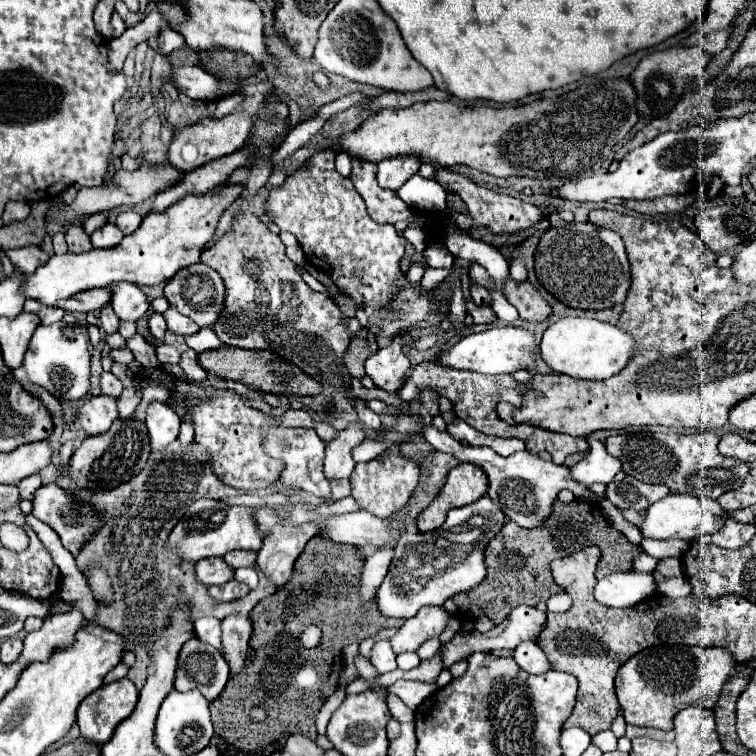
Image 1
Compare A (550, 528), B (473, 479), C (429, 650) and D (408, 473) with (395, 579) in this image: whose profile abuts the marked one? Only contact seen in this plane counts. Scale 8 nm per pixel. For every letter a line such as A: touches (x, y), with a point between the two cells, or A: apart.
A: touches (486, 547)
B: touches (447, 514)
C: apart
D: apart

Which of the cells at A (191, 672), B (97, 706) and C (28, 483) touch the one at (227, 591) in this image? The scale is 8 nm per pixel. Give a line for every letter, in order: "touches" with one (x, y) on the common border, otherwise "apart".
A: apart
B: apart
C: apart

